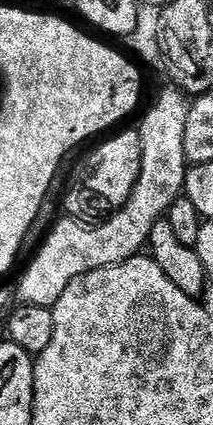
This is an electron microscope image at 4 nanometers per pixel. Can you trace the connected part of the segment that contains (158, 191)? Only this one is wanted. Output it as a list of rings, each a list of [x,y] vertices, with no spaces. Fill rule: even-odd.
[[[175,89],[167,90],[168,91],[162,92],[161,95],[157,97],[156,104],[154,104],[153,107],[145,113],[144,120],[142,120],[141,123],[138,124],[140,140],[142,141],[142,153],[144,154],[144,156],[142,157],[142,169],[140,170],[138,181],[134,185],[134,193],[130,198],[128,198],[124,208],[121,211],[117,211],[115,215],[105,218],[103,221],[97,222],[95,225],[81,225],[79,222],[77,222],[77,220],[71,217],[64,217],[64,220],[62,220],[63,218],[61,218],[59,222],[57,222],[55,226],[53,226],[52,230],[47,232],[47,234],[43,236],[44,244],[41,245],[40,252],[38,252],[37,255],[33,257],[32,264],[30,264],[29,267],[25,269],[24,276],[22,276],[20,279],[20,295],[18,291],[18,299],[21,304],[29,303],[30,305],[38,305],[39,307],[52,308],[53,305],[58,301],[58,297],[62,297],[62,293],[66,293],[66,285],[70,285],[70,281],[74,281],[78,277],[82,277],[83,275],[90,273],[94,269],[102,269],[103,267],[114,265],[115,263],[125,263],[125,261],[132,258],[132,256],[141,254],[141,252],[145,250],[148,238],[150,237],[150,233],[152,232],[152,227],[156,223],[156,220],[165,218],[165,216],[167,216],[168,214],[168,210],[170,209],[170,205],[174,202],[175,199],[181,198],[184,189],[184,178],[186,177],[186,173],[188,172],[188,168],[190,166],[188,158],[186,157],[186,145],[184,145],[184,140],[186,138],[186,117],[188,116],[188,105],[190,99],[189,96]]]

